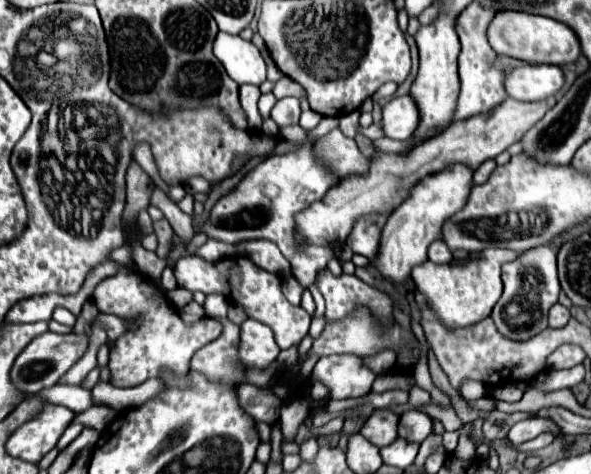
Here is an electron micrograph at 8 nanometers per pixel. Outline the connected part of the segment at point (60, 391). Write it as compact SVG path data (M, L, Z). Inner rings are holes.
M55 385L51 389L43 389L35 395L41 397L45 403L59 403L59 405L69 407L75 413L81 413L91 405L91 393L77 385Z

